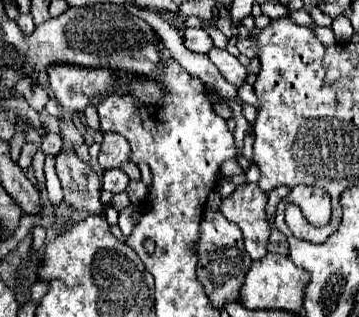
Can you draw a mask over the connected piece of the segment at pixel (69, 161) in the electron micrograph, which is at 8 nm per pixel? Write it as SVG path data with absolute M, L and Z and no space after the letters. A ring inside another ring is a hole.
M62 149L56 155L56 175L64 189L64 203L76 211L88 211L90 215L104 215L106 207L100 201L102 185L100 173L96 173L74 149Z

